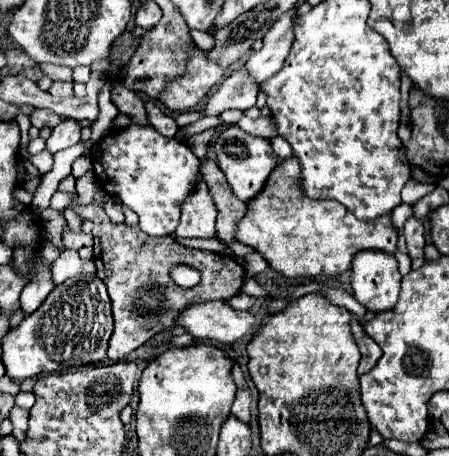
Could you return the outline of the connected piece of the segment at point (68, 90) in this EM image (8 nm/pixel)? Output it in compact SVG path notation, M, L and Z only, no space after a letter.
M54 82L48 88L48 92L58 98L68 98L68 96L72 96L72 82Z

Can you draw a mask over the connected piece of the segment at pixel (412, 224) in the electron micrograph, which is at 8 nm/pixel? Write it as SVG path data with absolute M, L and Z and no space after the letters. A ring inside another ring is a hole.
M410 216L404 224L404 236L408 244L408 256L414 258L424 258L424 226L418 218Z

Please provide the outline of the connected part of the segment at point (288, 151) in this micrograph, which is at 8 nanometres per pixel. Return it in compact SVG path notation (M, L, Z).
M276 136L276 138L272 138L270 142L272 142L272 148L274 148L274 152L276 152L276 156L278 156L280 160L286 160L286 158L292 156L292 146L290 146L284 138Z

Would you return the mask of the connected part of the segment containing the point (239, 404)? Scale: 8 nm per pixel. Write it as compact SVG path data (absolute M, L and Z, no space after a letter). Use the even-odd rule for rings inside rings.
M238 390L236 400L232 404L232 416L236 416L244 424L250 424L252 414L250 414L250 394L248 394L248 390Z

